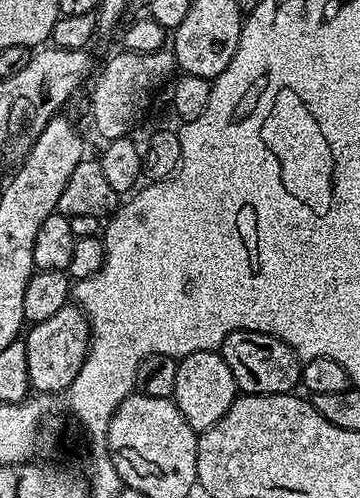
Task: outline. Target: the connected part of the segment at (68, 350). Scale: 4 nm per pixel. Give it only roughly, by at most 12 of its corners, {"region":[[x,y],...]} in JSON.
{"region":[[68,303],[26,330],[30,388],[66,394],[91,348]]}

